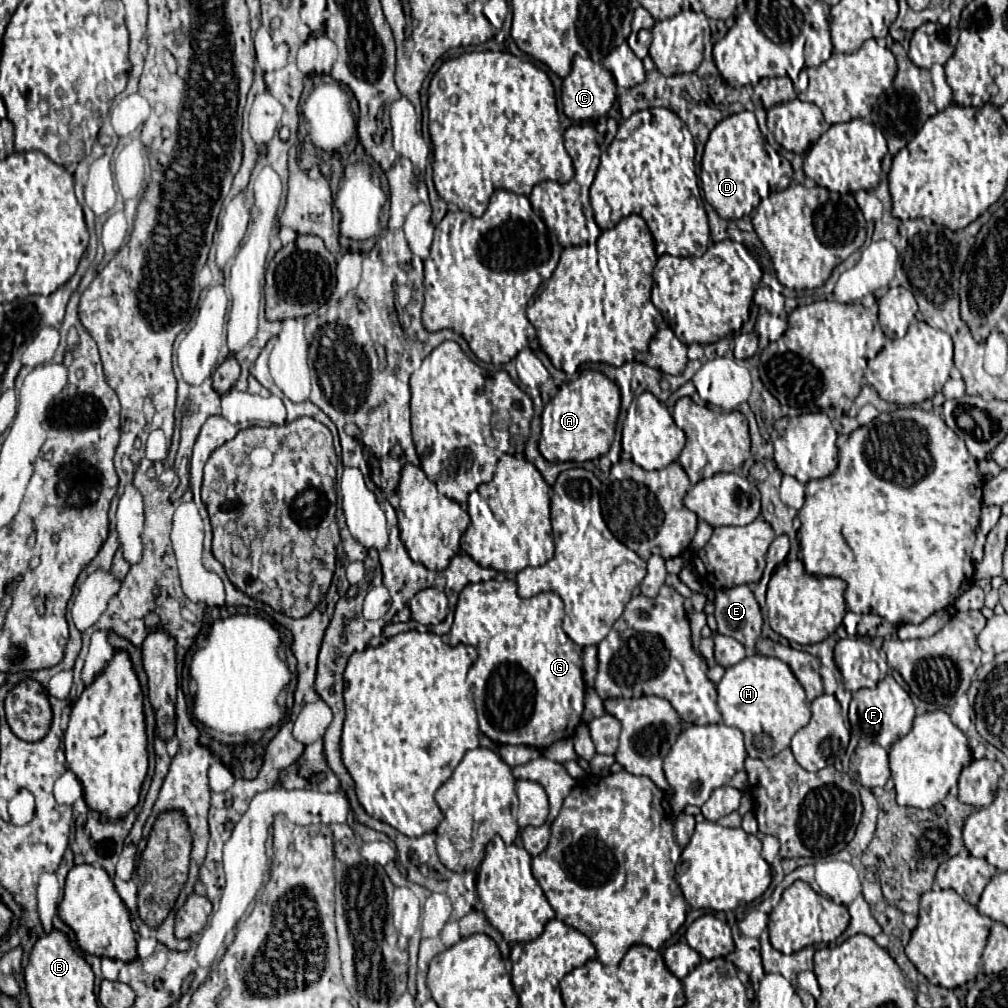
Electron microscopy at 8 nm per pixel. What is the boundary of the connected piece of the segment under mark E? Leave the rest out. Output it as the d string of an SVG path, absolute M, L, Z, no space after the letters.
M748 585L718 589L714 607L718 633L734 637L748 651L752 651L762 631L762 613Z

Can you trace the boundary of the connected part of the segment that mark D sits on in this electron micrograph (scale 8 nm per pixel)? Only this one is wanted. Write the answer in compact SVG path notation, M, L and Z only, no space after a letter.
M752 111L734 113L712 129L702 155L700 179L706 201L720 217L740 219L750 215L764 195L768 196L773 189L782 191L790 185L793 175L790 162L767 143Z

